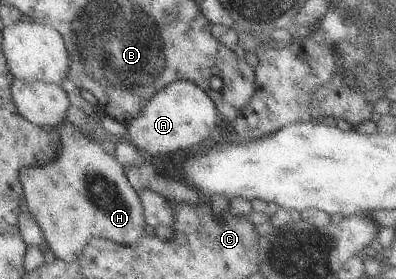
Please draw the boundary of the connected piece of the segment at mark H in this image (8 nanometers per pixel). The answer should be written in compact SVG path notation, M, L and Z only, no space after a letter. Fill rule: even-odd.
M68 120L56 125L61 136L61 148L58 156L48 164L41 167L24 167L20 169L20 182L24 186L26 206L36 218L45 234L45 242L56 258L66 262L74 262L90 242L91 238L105 238L120 243L131 245L149 233L143 215L143 206L132 183L125 173L124 163L109 154L101 145L102 137L97 134L88 134Z

